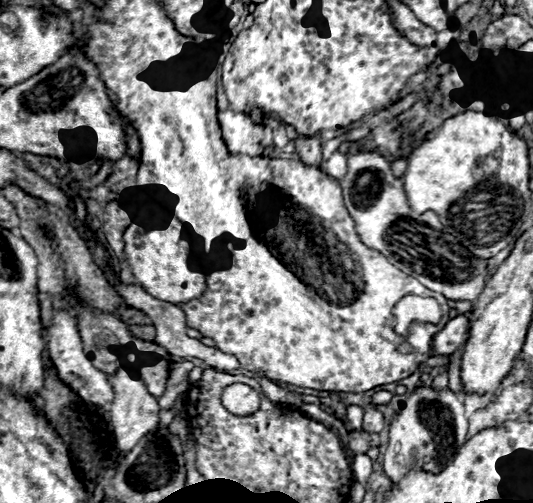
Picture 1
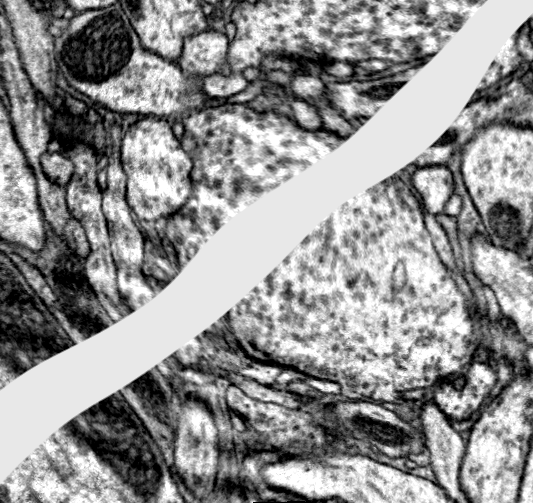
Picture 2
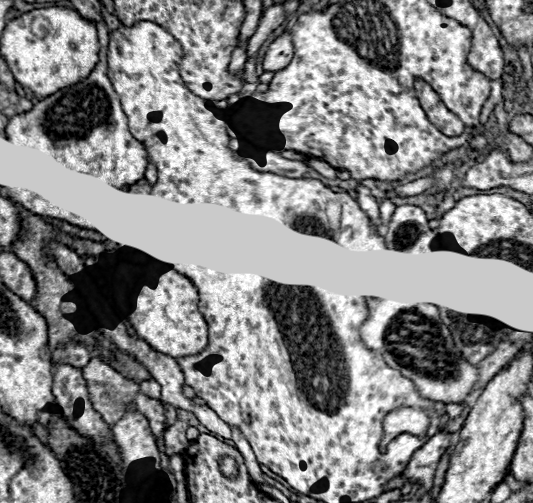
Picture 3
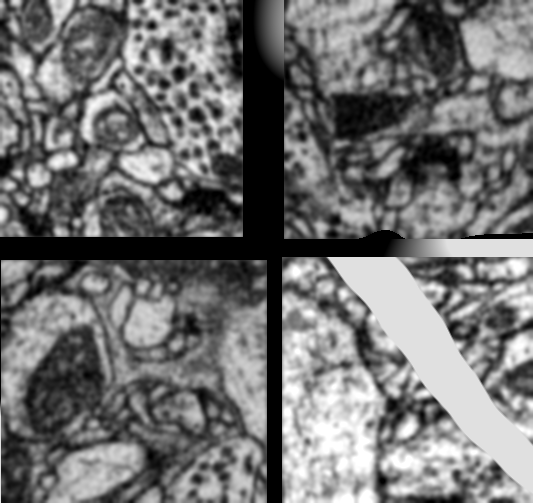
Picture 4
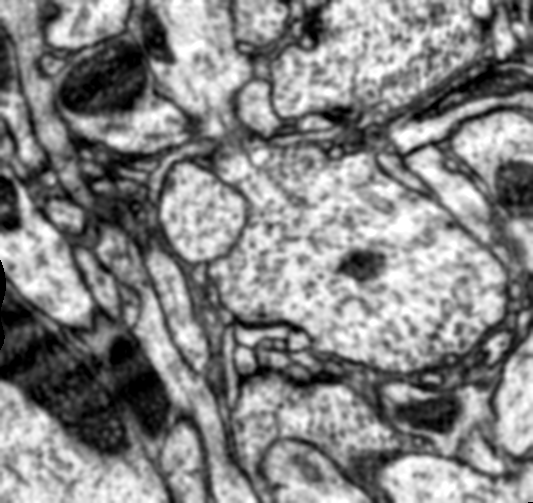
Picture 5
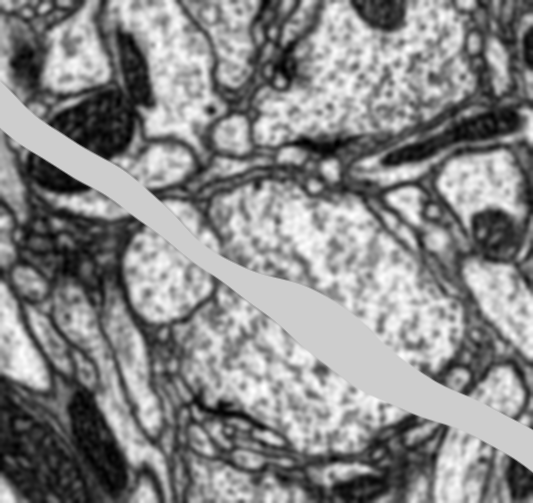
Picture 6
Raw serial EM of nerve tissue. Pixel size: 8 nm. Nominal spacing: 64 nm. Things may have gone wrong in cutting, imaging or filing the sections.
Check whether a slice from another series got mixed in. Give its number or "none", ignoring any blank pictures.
4

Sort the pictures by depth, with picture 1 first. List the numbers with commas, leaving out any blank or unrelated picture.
1, 3, 5, 6, 2

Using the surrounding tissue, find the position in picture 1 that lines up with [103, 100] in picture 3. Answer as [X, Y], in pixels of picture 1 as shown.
[80, 75]

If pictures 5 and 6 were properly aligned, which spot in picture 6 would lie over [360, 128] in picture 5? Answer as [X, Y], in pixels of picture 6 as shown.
[336, 160]

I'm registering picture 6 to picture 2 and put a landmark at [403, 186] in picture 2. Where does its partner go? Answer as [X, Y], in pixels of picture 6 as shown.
[368, 207]

